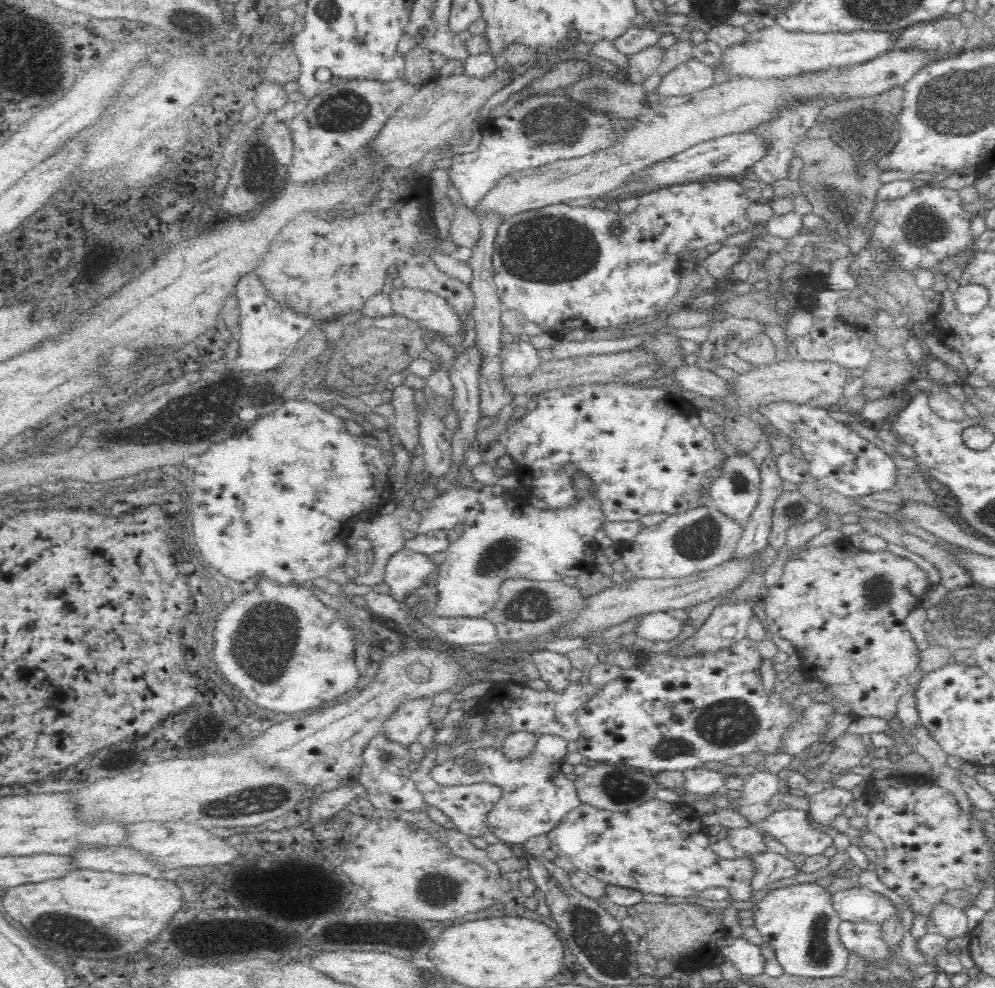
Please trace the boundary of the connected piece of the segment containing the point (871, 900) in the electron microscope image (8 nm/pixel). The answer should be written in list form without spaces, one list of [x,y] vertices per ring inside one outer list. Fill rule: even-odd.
[[[852,888],[832,895],[833,907],[840,920],[883,923],[896,918],[896,906],[882,894],[868,888]]]

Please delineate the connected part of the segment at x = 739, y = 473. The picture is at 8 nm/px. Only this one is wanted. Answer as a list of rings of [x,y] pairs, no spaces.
[[[739,453],[727,459],[721,466],[722,474],[715,480],[712,479],[709,493],[714,506],[720,509],[721,513],[738,521],[744,528],[758,504],[760,490],[762,490],[761,473],[748,453]]]

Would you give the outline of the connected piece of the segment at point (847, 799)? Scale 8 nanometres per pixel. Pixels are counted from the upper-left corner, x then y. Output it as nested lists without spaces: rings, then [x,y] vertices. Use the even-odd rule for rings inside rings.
[[[839,787],[825,788],[822,792],[809,795],[809,815],[820,825],[830,827],[832,820],[852,804],[850,790]]]

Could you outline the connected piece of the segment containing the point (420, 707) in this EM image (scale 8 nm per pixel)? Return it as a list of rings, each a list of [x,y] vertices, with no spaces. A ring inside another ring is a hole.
[[[431,696],[404,701],[384,723],[382,732],[386,738],[408,747],[417,742],[418,735],[426,726],[430,726],[428,712],[433,705]]]

